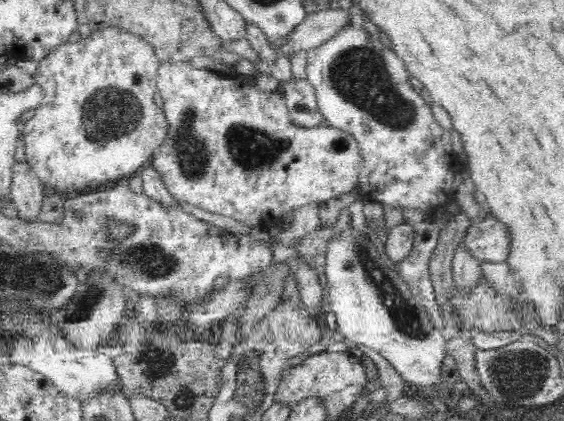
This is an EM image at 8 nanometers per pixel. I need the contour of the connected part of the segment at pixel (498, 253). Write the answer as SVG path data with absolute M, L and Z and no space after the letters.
M490 213L484 222L472 224L466 231L461 244L477 262L506 262L509 252L509 235L507 227Z

